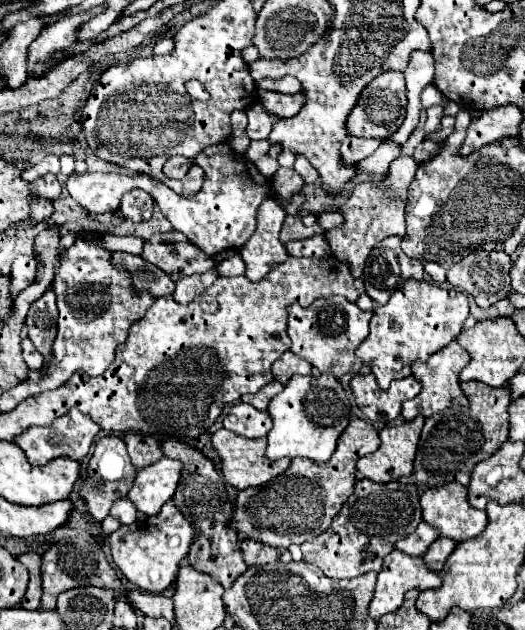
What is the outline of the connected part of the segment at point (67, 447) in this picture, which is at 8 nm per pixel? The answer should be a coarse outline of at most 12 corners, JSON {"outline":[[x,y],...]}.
{"outline":[[79,410],[17,440],[29,464],[83,460],[97,434]]}

